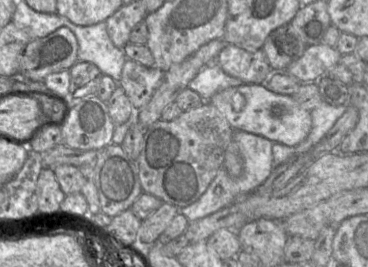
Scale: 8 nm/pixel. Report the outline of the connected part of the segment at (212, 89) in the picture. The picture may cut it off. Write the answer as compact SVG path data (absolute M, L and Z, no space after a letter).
M215 62L205 65L190 81L188 88L200 95L204 102L225 89L244 84L240 79L227 75Z

